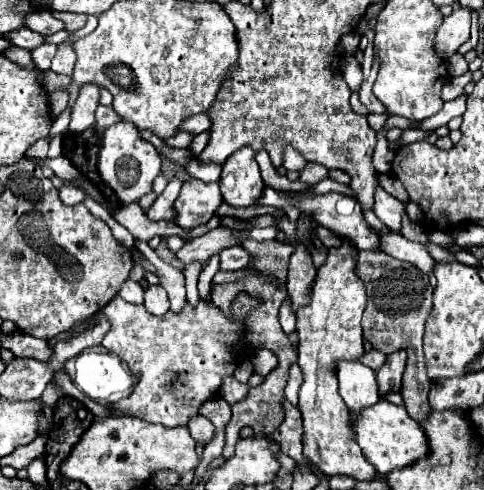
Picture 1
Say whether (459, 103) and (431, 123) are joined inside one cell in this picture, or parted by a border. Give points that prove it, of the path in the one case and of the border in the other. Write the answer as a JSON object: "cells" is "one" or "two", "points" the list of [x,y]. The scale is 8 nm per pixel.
{"cells":"one","points":[[445,117]]}

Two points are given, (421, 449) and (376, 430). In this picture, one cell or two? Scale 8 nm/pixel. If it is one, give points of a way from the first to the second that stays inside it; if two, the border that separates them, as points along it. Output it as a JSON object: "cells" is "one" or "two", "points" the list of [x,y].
{"cells":"one","points":[[379,433]]}

